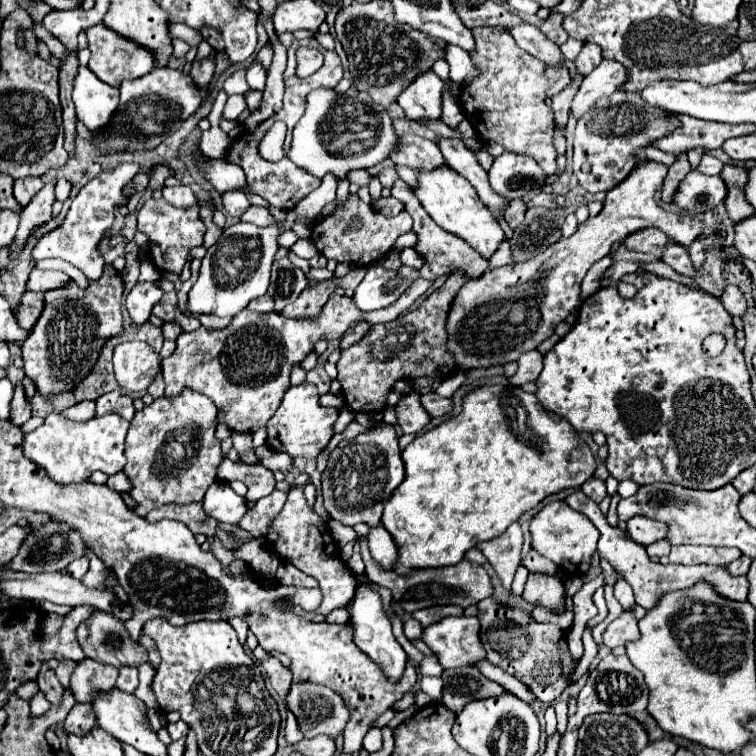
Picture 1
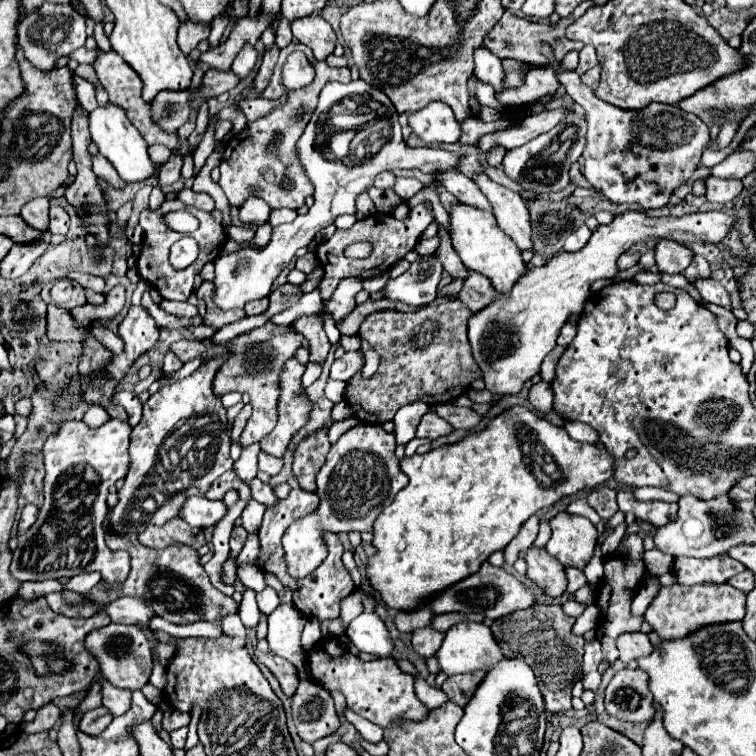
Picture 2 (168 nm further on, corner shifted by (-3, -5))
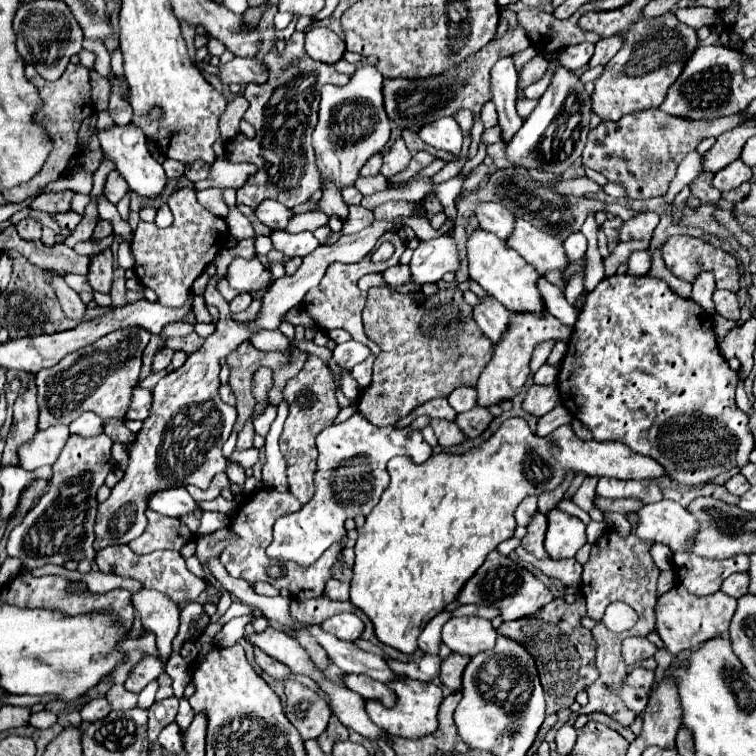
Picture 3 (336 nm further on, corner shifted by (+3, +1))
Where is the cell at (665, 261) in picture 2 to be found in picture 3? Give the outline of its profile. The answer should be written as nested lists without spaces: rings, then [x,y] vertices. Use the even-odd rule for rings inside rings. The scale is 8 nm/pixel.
[[[672,236],[668,238],[668,242],[662,248],[662,256],[666,262],[666,268],[678,276],[680,280],[692,284],[698,272],[712,272],[716,278],[716,286],[722,290],[730,290],[730,292],[738,292],[740,290],[740,262],[730,256],[728,252],[714,248],[712,244],[708,244],[702,238],[692,238],[692,236]]]

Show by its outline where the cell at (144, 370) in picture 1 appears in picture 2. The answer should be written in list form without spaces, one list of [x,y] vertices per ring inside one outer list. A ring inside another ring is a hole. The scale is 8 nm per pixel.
[[[94,322],[96,326],[92,328],[92,324],[90,324],[90,330],[92,330],[92,334],[112,352],[112,354],[120,354],[122,352],[122,348],[124,348],[124,344],[122,344],[122,338],[120,336],[116,336],[114,332],[110,332],[108,328],[104,328],[104,326],[100,326],[100,322]]]

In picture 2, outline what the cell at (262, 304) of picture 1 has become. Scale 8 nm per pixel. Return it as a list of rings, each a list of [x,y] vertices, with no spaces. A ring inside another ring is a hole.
[[[268,298],[252,300],[252,302],[248,302],[248,304],[244,306],[244,310],[246,310],[246,314],[248,314],[248,316],[252,316],[252,314],[262,314],[262,312],[266,312],[266,310],[268,310]]]

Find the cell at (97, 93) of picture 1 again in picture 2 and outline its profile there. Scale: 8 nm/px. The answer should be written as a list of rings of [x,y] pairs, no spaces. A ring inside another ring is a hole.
[[[106,104],[106,106],[98,106],[96,110],[92,110],[88,114],[88,124],[90,124],[90,134],[92,140],[96,142],[98,150],[102,156],[106,156],[112,166],[116,168],[116,172],[120,174],[120,178],[124,182],[140,182],[140,180],[148,180],[154,176],[154,164],[148,156],[148,146],[142,140],[140,132],[130,124],[126,112],[122,112],[122,108],[114,106],[114,104]]]

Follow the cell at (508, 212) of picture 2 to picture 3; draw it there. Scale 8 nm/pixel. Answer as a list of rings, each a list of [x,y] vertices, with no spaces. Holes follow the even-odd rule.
[[[522,218],[516,220],[516,228],[508,240],[508,246],[514,248],[522,258],[526,258],[540,276],[550,270],[564,272],[570,266],[570,260],[564,254],[562,240],[534,228]]]

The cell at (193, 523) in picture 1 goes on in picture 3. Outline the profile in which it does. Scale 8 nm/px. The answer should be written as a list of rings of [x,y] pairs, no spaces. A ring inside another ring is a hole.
[[[148,510],[146,518],[148,526],[144,534],[128,544],[136,554],[142,556],[162,548],[180,550],[190,540],[190,530],[180,518],[170,518],[164,514],[156,514],[152,510]]]

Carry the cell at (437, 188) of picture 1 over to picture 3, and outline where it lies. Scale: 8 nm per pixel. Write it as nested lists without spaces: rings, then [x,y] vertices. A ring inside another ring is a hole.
[[[476,230],[468,236],[468,266],[470,278],[478,282],[490,296],[494,296],[502,306],[510,312],[536,312],[544,314],[546,306],[542,294],[538,290],[538,274],[534,266],[530,266],[516,250],[512,250],[504,240],[496,238],[496,234],[486,230]]]

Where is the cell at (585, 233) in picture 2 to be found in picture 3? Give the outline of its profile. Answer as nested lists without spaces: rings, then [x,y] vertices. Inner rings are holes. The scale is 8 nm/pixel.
[[[576,232],[576,234],[570,234],[564,242],[564,248],[566,248],[566,254],[572,262],[578,262],[584,258],[586,250],[588,250],[588,242],[586,242],[586,236],[582,232]]]

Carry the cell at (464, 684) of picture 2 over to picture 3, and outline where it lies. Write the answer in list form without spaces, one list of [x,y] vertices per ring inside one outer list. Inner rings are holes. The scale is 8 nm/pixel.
[[[450,654],[446,660],[442,660],[442,672],[440,672],[442,684],[448,686],[450,690],[458,690],[462,684],[462,672],[468,660],[470,658],[464,658],[462,654]]]

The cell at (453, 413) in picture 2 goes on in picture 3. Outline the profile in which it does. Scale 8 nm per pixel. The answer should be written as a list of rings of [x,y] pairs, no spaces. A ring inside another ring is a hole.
[[[474,406],[468,412],[462,412],[456,416],[456,424],[460,426],[460,430],[468,436],[468,438],[478,438],[494,420],[494,416],[490,414],[490,410]]]

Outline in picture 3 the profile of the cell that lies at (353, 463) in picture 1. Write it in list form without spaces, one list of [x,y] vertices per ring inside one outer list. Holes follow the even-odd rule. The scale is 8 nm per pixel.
[[[354,412],[346,422],[332,424],[316,438],[318,446],[318,472],[316,472],[316,496],[302,506],[302,510],[282,516],[274,524],[274,542],[268,546],[268,556],[278,562],[294,560],[300,566],[314,564],[324,550],[344,536],[344,520],[368,514],[382,492],[386,490],[390,476],[386,464],[394,456],[408,456],[416,464],[426,462],[432,456],[432,446],[424,440],[422,432],[406,426],[374,426],[360,412]]]

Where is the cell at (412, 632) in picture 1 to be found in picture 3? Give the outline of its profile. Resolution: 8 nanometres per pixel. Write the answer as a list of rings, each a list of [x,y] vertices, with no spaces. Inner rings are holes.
[[[444,610],[442,614],[438,614],[438,618],[434,618],[420,634],[418,638],[418,646],[422,652],[426,654],[438,654],[438,646],[440,646],[440,630],[442,626],[452,618],[450,610]]]

